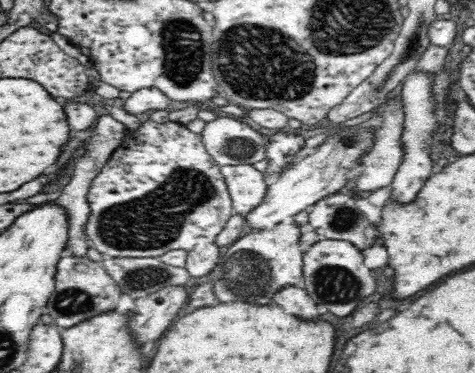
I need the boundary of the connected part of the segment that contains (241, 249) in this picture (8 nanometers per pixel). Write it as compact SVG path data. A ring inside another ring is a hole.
M294 221L279 222L273 227L252 232L240 237L235 243L222 249L217 265L210 271L215 296L219 301L243 299L247 303L269 303L279 288L303 281L303 254L310 248L301 243L304 229Z

